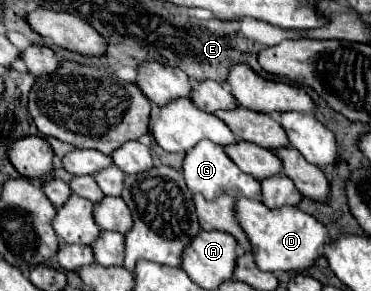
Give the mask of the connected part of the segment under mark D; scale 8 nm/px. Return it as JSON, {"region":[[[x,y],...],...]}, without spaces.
{"region":[[[239,197],[235,199],[235,217],[249,239],[251,255],[255,257],[255,263],[261,271],[301,273],[303,269],[315,263],[315,259],[319,257],[317,249],[321,249],[329,241],[327,229],[317,219],[313,219],[297,207],[287,205],[269,209],[259,199]]]}

